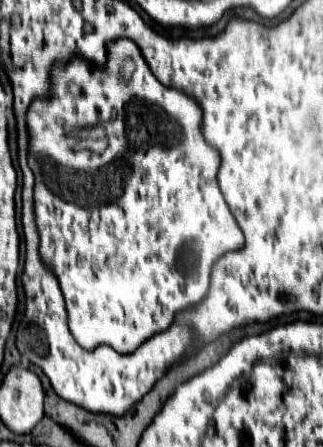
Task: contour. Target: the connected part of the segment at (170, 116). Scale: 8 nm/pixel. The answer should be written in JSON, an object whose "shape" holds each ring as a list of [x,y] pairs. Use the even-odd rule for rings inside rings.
{"shape":[[[118,39],[106,45],[106,63],[100,69],[98,65],[86,61],[84,57],[72,57],[64,65],[52,65],[50,77],[50,93],[48,97],[36,97],[26,113],[26,127],[28,127],[28,165],[34,173],[34,215],[36,227],[40,235],[40,259],[58,279],[60,291],[66,301],[68,313],[68,327],[74,335],[76,343],[86,351],[92,351],[100,345],[108,345],[118,353],[132,353],[142,341],[150,339],[154,333],[166,331],[176,313],[182,313],[190,307],[196,307],[210,289],[210,271],[212,265],[228,251],[242,249],[244,235],[234,221],[224,195],[218,187],[218,167],[220,167],[220,153],[212,147],[202,135],[202,109],[194,97],[184,91],[164,87],[150,71],[148,63],[144,61],[140,49],[130,39]],[[124,59],[132,59],[136,63],[134,77],[130,83],[122,83],[118,77],[120,65]]]}

